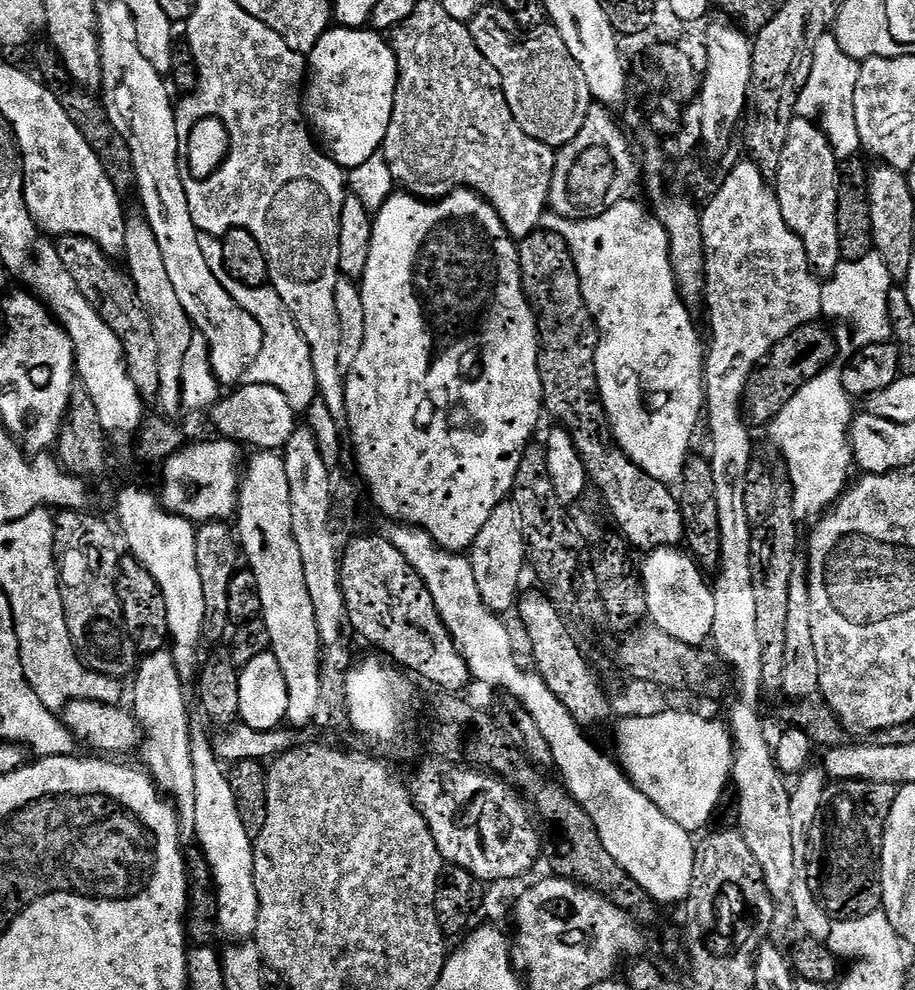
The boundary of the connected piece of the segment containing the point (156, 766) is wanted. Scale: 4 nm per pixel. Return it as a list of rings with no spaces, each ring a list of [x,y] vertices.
[[[163,648],[147,655],[141,661],[134,678],[136,684],[132,712],[144,731],[138,749],[138,756],[142,758],[141,765],[163,793],[172,794],[176,798],[174,807],[180,820],[181,837],[190,840],[195,837],[197,806],[192,722],[182,679],[184,678],[176,664],[175,655],[169,649]]]

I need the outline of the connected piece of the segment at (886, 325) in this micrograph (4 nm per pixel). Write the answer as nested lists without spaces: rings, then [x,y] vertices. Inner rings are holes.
[[[873,250],[860,259],[842,260],[827,280],[820,289],[820,311],[823,317],[841,316],[855,324],[863,336],[862,340],[869,343],[883,343],[891,337],[888,294],[894,278],[880,252]]]

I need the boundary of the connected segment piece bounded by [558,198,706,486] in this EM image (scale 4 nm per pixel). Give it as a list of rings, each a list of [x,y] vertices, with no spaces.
[[[632,199],[619,200],[614,206],[610,206],[607,212],[589,220],[561,223],[562,226],[558,228],[558,234],[568,243],[568,249],[574,258],[574,266],[580,279],[580,293],[584,299],[584,307],[592,316],[595,331],[598,333],[598,343],[595,345],[596,381],[600,387],[598,399],[604,406],[604,413],[608,415],[607,427],[610,429],[611,439],[615,441],[620,451],[628,459],[634,461],[643,472],[650,474],[650,478],[672,486],[681,479],[684,464],[690,457],[688,443],[692,440],[692,431],[695,430],[699,420],[701,423],[702,413],[706,408],[706,385],[704,383],[706,348],[702,340],[700,344],[700,336],[696,333],[695,326],[692,325],[692,316],[688,313],[687,306],[683,304],[685,301],[682,299],[676,276],[672,273],[672,258],[668,254],[668,232],[649,209],[647,212],[638,201]]]

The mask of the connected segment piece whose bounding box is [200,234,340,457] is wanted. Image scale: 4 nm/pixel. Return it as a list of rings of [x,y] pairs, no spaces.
[[[201,235],[200,245],[202,254],[206,254],[206,262],[210,262],[210,270],[214,270],[222,286],[226,286],[230,295],[260,323],[264,331],[264,345],[256,361],[248,367],[247,379],[254,384],[265,384],[282,390],[282,394],[290,398],[290,404],[294,406],[298,414],[304,414],[309,407],[306,424],[315,433],[321,451],[329,457],[338,455],[340,428],[336,425],[336,416],[332,413],[331,406],[324,400],[316,400],[316,371],[318,368],[314,363],[312,347],[308,345],[306,338],[300,332],[296,319],[289,314],[288,307],[271,287],[251,288],[238,282],[228,273],[224,265],[224,245],[217,237]]]

